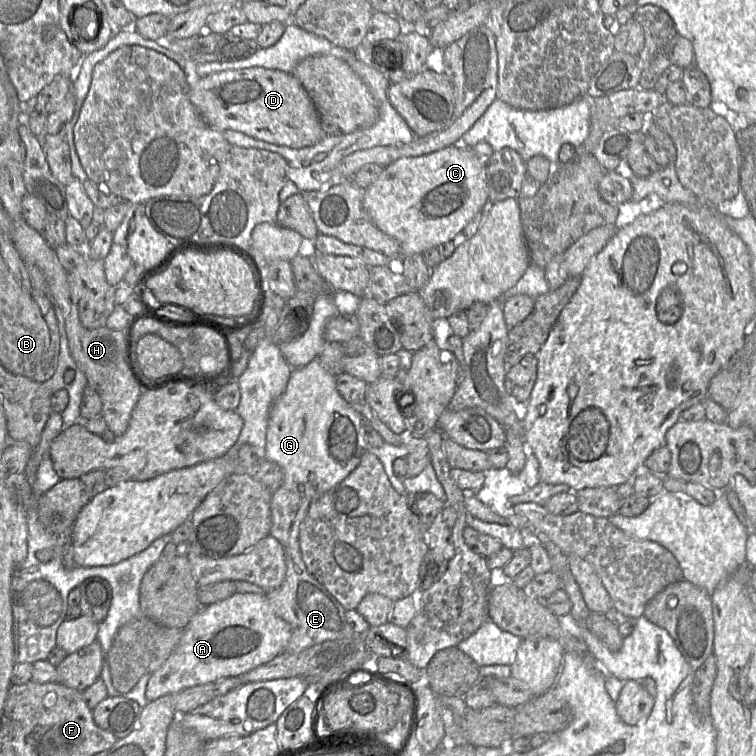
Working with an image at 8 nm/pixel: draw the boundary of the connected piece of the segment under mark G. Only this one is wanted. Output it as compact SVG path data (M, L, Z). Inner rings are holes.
M318 359L312 360L306 366L292 369L287 386L282 395L274 402L270 409L266 432L266 459L277 463L283 470L284 483L296 483L297 488L313 499L329 491L343 481L361 462L362 455L367 450L364 432L364 420L361 415L339 394L336 387L336 377L327 372Z

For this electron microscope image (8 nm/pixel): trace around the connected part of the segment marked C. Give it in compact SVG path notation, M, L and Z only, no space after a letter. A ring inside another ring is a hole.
M462 143L422 156L399 158L386 165L380 176L365 189L364 208L382 232L398 241L402 257L422 254L431 247L438 247L454 239L477 213L488 207L486 161Z

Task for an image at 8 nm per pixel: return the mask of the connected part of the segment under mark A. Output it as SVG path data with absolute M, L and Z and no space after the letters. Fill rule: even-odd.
M239 593L202 606L183 628L181 639L164 662L153 672L146 687L149 702L167 694L237 676L265 664L286 650L291 638L290 625L276 614L264 594Z

